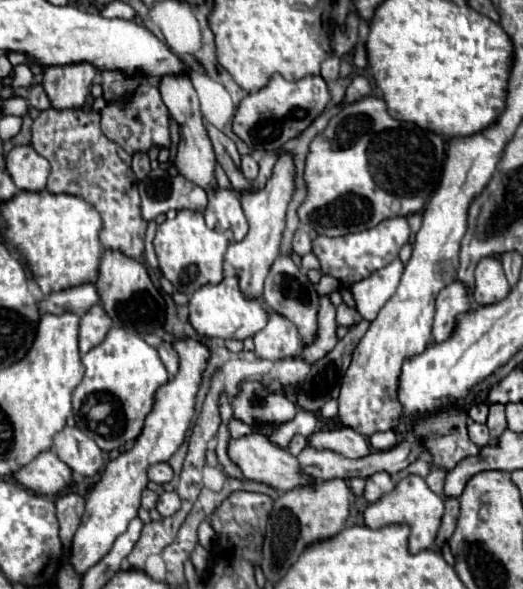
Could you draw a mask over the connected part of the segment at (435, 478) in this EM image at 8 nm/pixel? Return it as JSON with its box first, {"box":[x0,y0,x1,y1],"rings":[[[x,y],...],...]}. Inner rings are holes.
{"box":[425,469,445,495],"rings":[[[431,469],[431,473],[425,477],[425,481],[427,481],[427,485],[429,485],[429,489],[433,491],[433,493],[437,493],[437,495],[441,495],[443,493],[443,481],[445,481],[445,471],[441,471],[441,469]]]}

